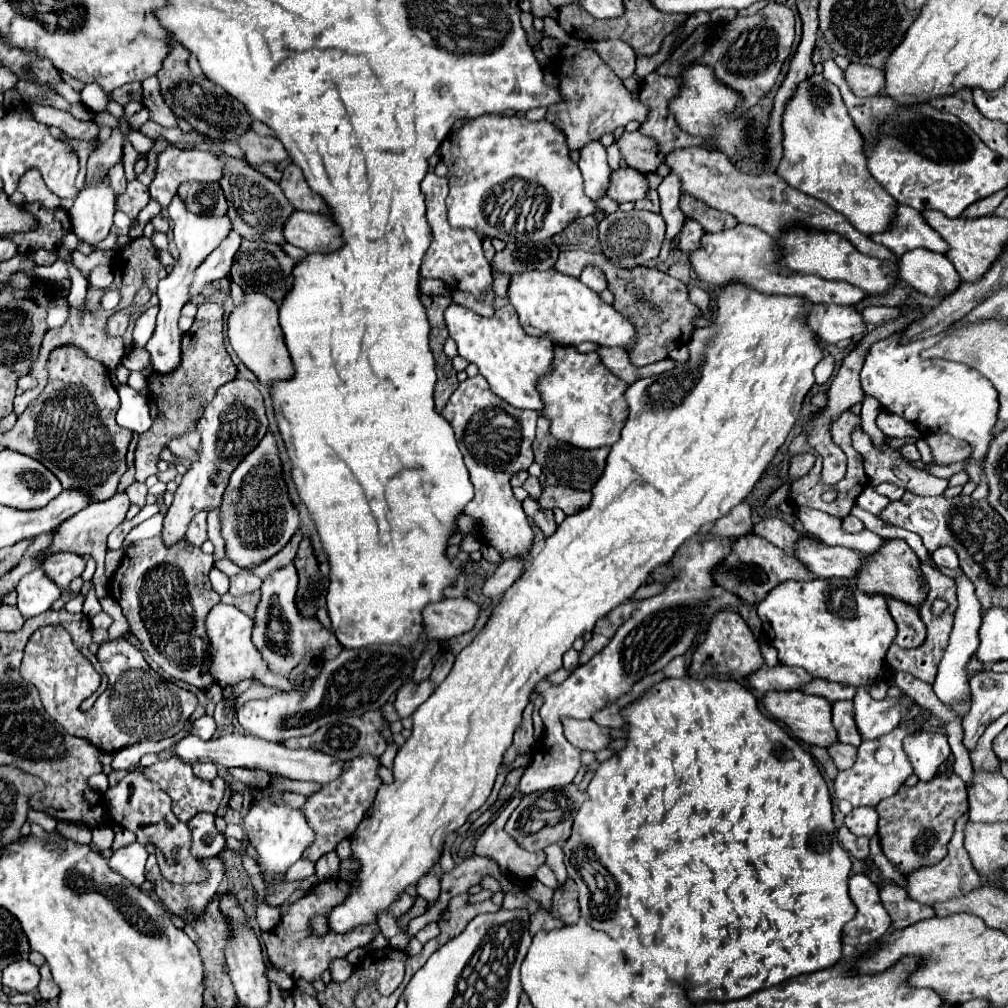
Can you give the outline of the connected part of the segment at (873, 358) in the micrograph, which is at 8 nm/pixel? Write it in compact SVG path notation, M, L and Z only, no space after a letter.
M896 333L878 345L872 345L860 373L862 389L866 395L878 399L890 413L896 413L914 425L918 423L930 433L948 433L966 441L972 447L972 453L966 459L964 473L968 473L970 483L980 485L980 465L998 421L996 389L974 389L974 373L954 371L954 361L920 359L920 351L932 347L942 335L944 333L930 337L928 341L916 341L916 345L896 345L896 337L900 337L900 333Z

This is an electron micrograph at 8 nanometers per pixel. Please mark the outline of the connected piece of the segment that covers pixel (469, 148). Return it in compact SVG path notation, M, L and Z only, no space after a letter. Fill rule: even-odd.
M484 113L464 121L464 125L450 133L440 147L442 163L448 167L450 193L446 199L448 223L452 227L468 227L476 233L498 237L498 227L486 215L486 197L492 187L508 179L524 179L540 187L536 209L536 239L550 239L566 229L576 217L596 211L595 203L582 191L582 177L578 165L568 155L568 143L560 127L542 121L528 121L526 117L504 117ZM556 151L556 153L552 153Z

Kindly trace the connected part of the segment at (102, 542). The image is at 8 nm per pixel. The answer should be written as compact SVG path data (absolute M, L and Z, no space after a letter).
M124 493L114 495L112 499L106 501L94 501L92 505L88 505L86 509L82 509L80 513L72 515L70 519L66 519L60 527L54 529L52 533L52 543L46 549L44 555L54 555L60 552L72 552L78 555L89 555L96 559L96 570L94 572L92 583L94 591L99 599L109 594L109 587L106 586L108 579L105 576L105 556L106 556L106 537L124 521L126 511L130 507L130 501Z

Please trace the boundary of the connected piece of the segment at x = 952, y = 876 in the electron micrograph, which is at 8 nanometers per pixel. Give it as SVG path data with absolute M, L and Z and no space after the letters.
M968 815L960 817L960 821L956 821L956 835L952 837L952 843L948 845L948 855L936 863L936 865L930 865L930 867L918 867L914 871L910 871L906 875L906 893L924 903L924 905L932 905L936 901L946 901L946 899L952 899L956 895L962 895L962 893L968 893L970 889L976 889L980 887L980 877L978 873L974 871L972 863L970 863L970 857L968 857L968 851L964 849L964 823L968 821Z

